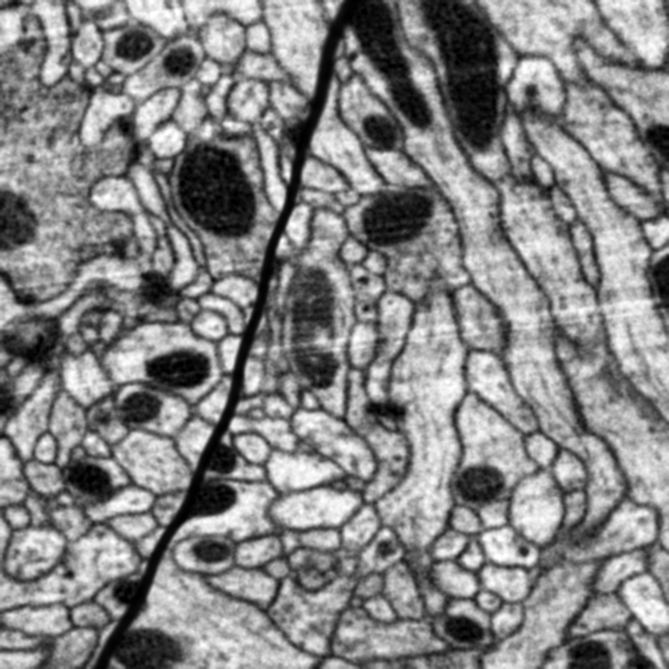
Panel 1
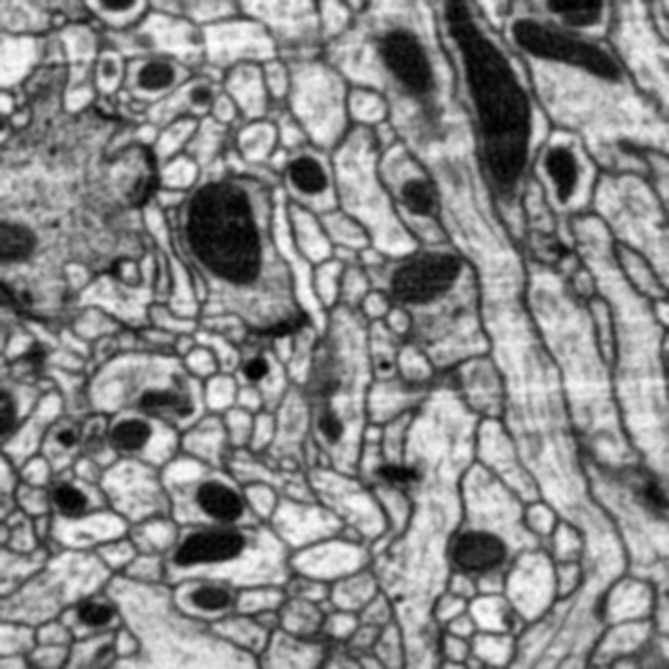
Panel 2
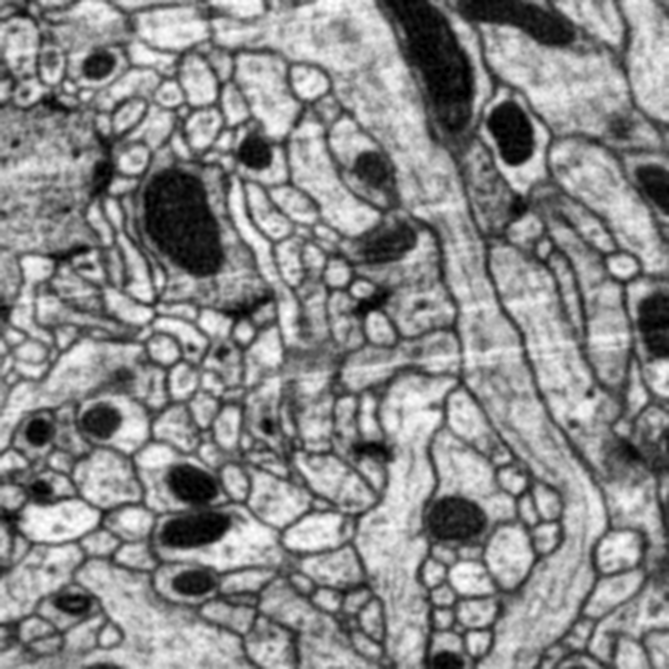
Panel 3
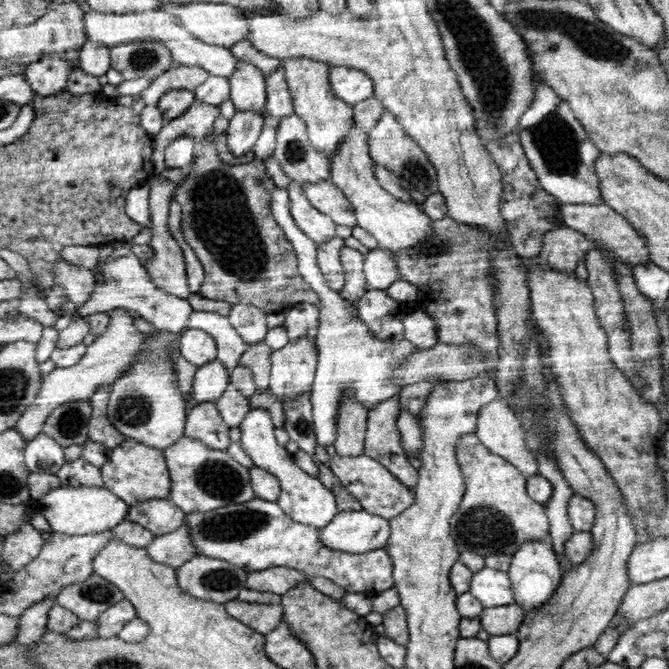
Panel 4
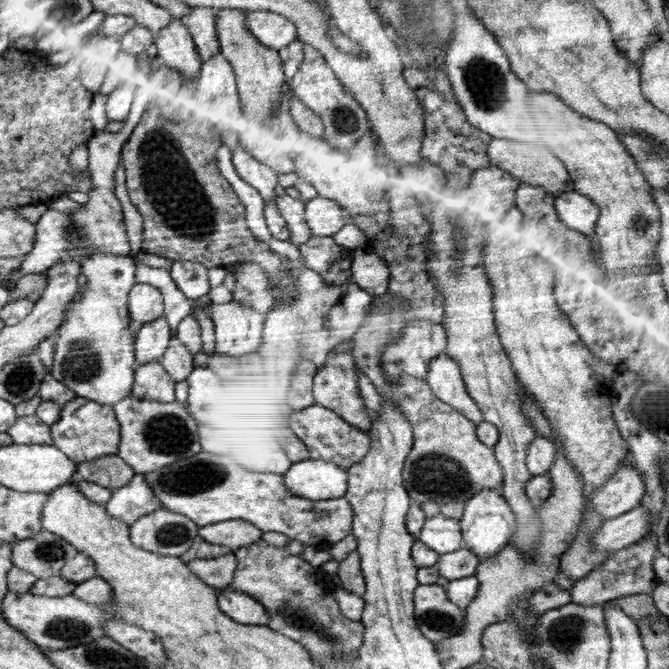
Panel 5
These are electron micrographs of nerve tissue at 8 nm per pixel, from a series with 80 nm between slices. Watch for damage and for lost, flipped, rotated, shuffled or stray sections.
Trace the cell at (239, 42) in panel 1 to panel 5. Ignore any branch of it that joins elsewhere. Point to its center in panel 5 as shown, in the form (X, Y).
(176, 47)

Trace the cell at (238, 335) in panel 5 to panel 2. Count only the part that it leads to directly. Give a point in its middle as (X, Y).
(299, 369)

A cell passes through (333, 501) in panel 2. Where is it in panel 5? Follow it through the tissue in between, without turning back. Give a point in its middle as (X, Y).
(329, 437)

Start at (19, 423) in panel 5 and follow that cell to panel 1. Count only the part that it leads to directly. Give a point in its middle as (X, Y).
(90, 479)

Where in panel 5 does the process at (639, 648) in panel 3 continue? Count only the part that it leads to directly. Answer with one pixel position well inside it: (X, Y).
(628, 666)

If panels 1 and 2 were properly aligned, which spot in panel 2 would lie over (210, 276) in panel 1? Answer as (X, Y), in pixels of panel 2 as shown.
(207, 311)

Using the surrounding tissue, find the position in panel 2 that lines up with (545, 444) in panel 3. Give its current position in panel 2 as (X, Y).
(574, 484)

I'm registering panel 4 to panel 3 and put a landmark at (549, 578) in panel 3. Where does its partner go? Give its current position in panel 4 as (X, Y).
(574, 590)

